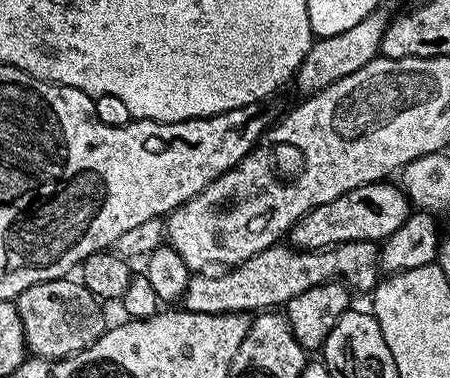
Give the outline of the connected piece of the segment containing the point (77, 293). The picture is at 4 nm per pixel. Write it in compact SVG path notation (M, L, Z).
M67 276L44 280L44 284L32 284L32 288L24 288L24 292L20 292L16 299L18 315L26 337L26 349L35 358L66 358L91 346L108 329L108 321L102 315L103 303L92 292L88 292L88 288L84 288L81 281L74 279L73 282L72 279L73 277Z

